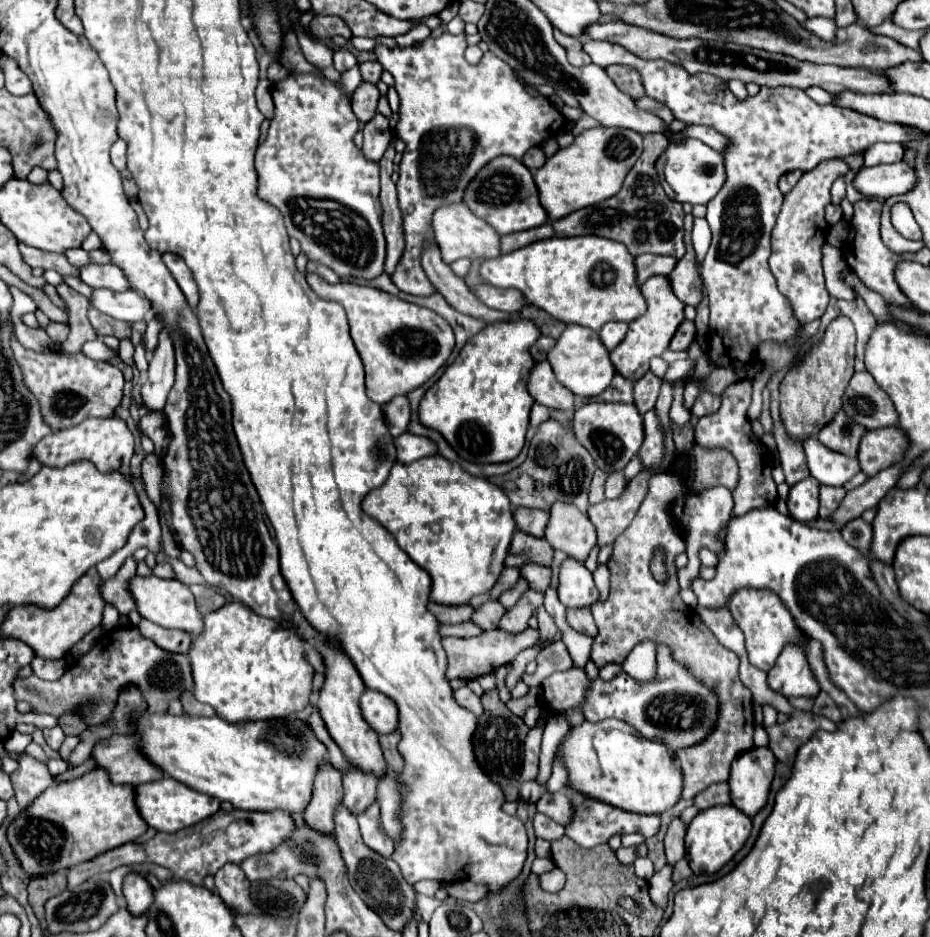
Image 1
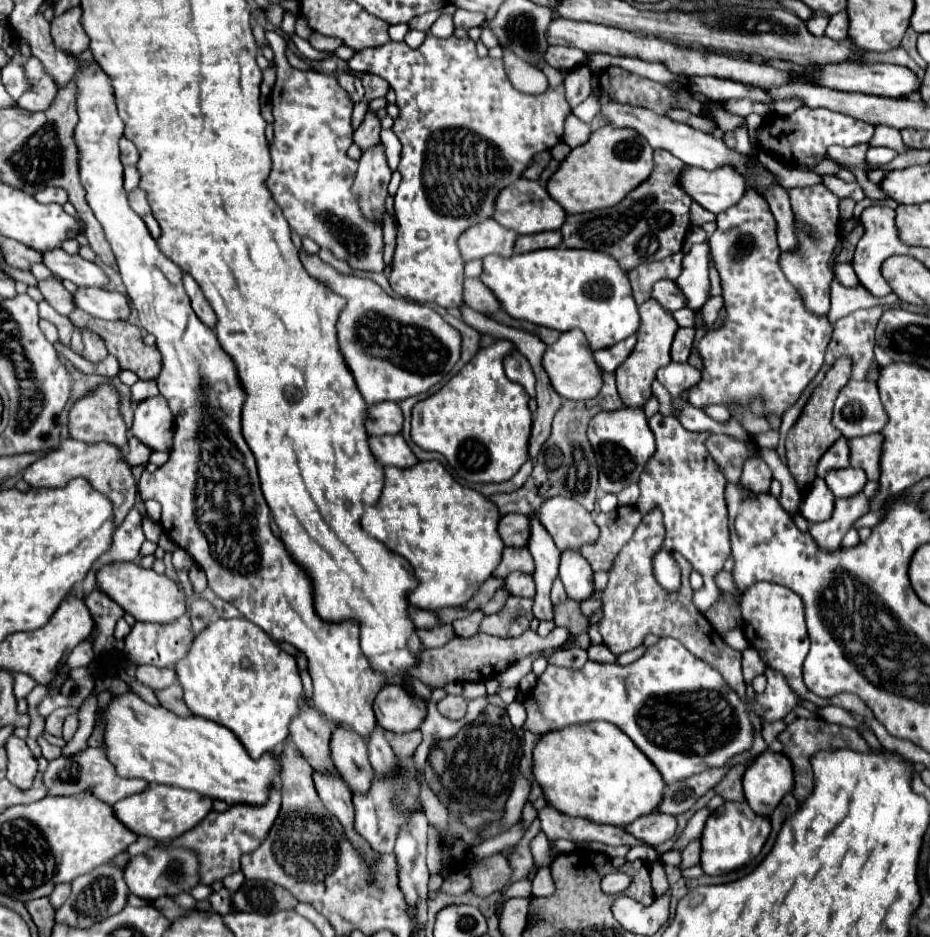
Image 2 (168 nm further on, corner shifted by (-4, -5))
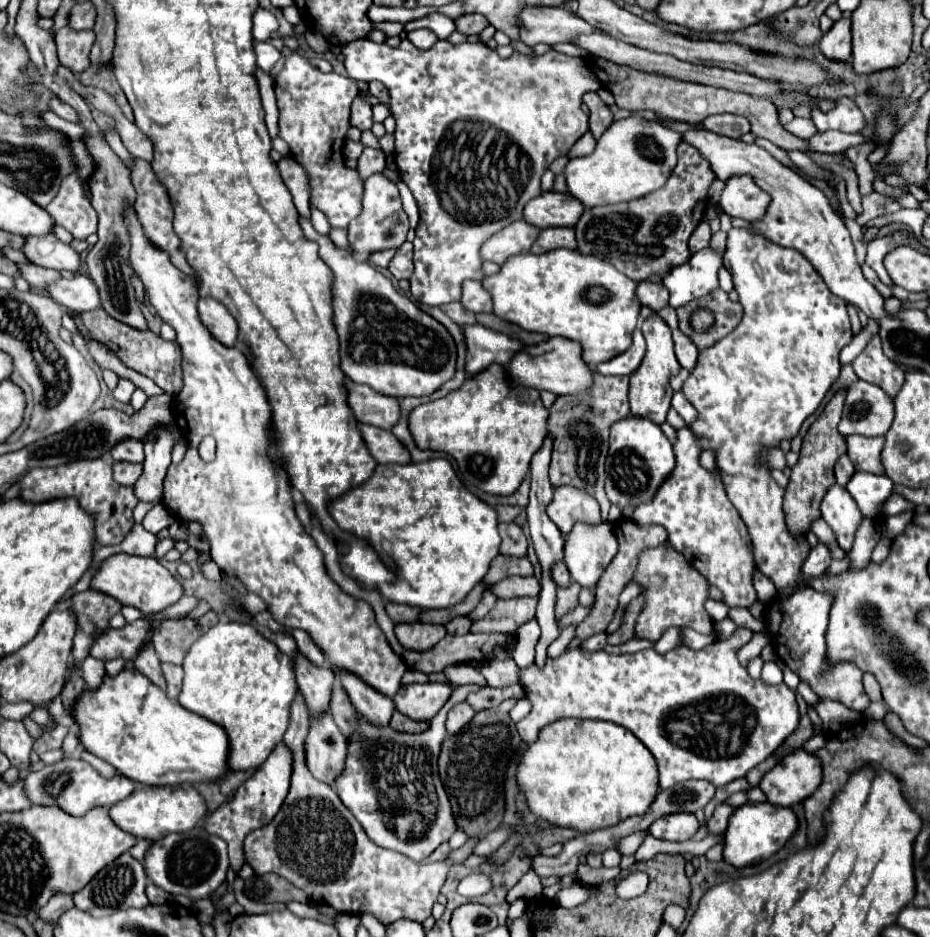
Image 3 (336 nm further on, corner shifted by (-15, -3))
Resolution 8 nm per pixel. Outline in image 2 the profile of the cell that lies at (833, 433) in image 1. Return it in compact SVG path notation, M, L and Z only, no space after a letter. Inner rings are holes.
M840 436L834 442L834 446L830 446L826 450L826 454L820 458L820 462L816 466L816 474L820 478L824 478L826 470L830 470L830 468L846 468L846 466L850 466L850 446L848 446L848 438Z

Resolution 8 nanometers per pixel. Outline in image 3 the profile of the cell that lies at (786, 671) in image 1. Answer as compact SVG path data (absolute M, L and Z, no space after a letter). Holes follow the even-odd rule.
M739 628L725 642L709 644L701 650L677 646L667 654L641 650L635 654L611 656L603 650L589 652L577 646L565 650L559 658L547 658L543 668L537 664L519 668L519 686L533 704L531 714L517 722L519 736L525 744L531 744L535 734L557 718L607 720L627 728L649 748L657 760L659 786L663 790L683 780L707 780L713 786L725 786L743 778L751 768L769 758L799 726L799 710L793 690L785 682L769 686L761 678L753 680L739 664L737 650L745 644L743 640L751 638L751 634L753 632L747 628Z

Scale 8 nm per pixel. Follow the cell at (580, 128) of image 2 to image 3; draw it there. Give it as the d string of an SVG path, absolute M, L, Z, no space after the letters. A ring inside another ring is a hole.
M587 132L585 136L581 136L581 138L573 144L573 148L567 152L567 158L587 156L587 154L591 154L591 152L593 152L593 148L595 148L595 138L591 136L591 132Z

